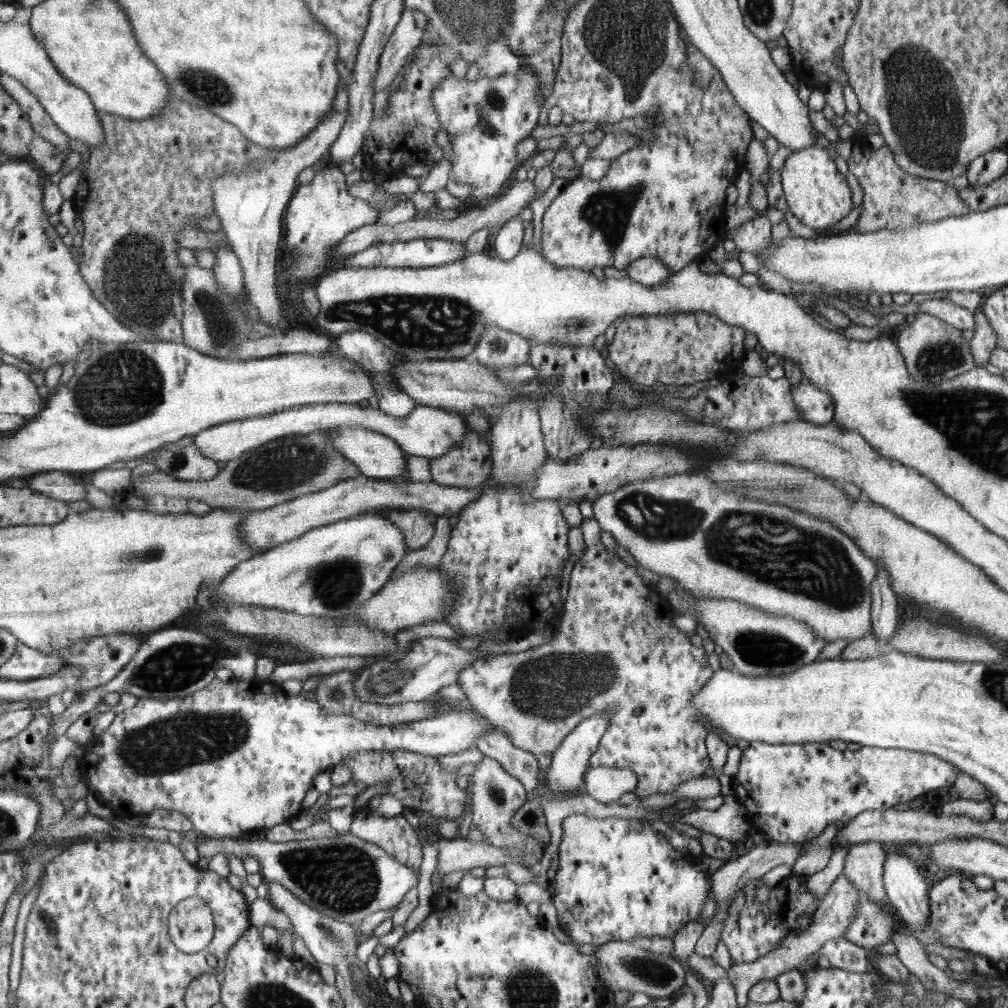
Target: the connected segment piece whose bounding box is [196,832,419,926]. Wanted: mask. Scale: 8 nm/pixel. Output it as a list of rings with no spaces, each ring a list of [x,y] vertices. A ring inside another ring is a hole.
[[[334,833],[331,837],[303,839],[290,842],[270,842],[268,839],[237,841],[230,838],[197,838],[196,846],[202,858],[214,854],[248,855],[260,863],[260,874],[268,883],[285,885],[290,892],[313,906],[325,916],[347,924],[360,923],[374,912],[396,908],[402,898],[418,883],[418,870],[402,864],[380,845],[361,837]]]

